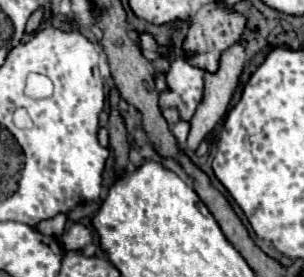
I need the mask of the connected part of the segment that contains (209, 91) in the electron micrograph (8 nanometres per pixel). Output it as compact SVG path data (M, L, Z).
M236 43L236 45L232 45L230 49L226 49L226 51L220 55L218 71L204 75L204 83L206 83L206 87L204 87L204 99L202 99L202 103L198 105L198 109L196 109L196 113L194 113L192 121L190 121L190 133L188 133L188 141L186 141L186 149L188 149L188 151L196 151L196 147L200 145L200 141L214 129L214 125L216 125L218 121L224 119L224 115L226 115L226 111L228 111L230 97L232 97L232 93L234 93L234 89L236 89L236 85L238 85L238 77L240 77L242 67L244 67L244 57L246 57L244 45L242 45L242 43Z

